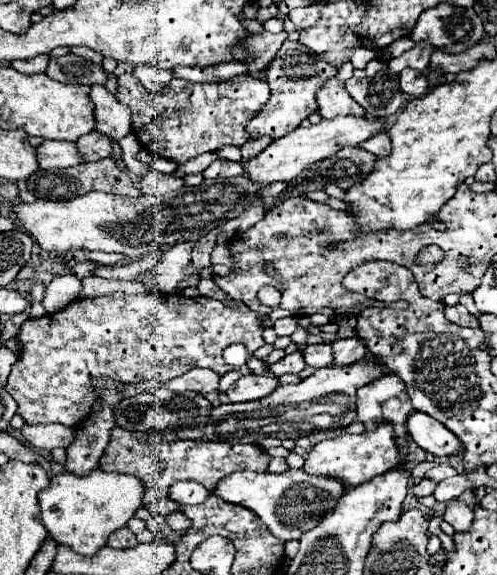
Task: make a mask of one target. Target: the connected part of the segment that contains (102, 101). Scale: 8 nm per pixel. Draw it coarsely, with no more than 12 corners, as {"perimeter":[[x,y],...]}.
{"perimeter":[[95,84],[95,130],[111,140],[131,132],[131,110]]}

